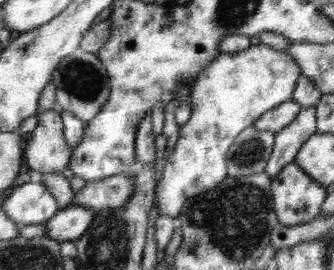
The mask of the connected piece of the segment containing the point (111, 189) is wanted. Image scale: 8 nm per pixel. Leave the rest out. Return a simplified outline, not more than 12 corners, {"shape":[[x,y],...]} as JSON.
{"shape":[[120,173],[86,181],[72,204],[98,210],[122,208],[134,179]]}

